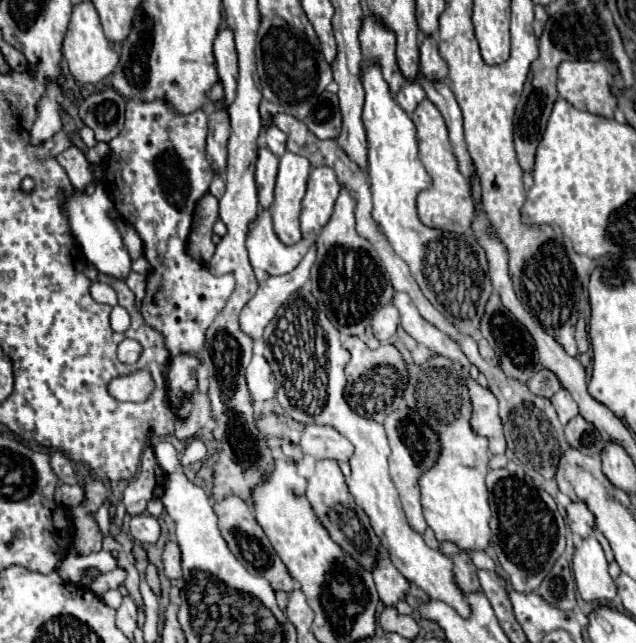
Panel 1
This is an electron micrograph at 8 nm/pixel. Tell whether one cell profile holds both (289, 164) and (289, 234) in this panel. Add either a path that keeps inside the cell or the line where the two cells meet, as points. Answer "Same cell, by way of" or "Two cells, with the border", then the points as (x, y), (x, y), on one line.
Same cell, by way of (283, 198)

